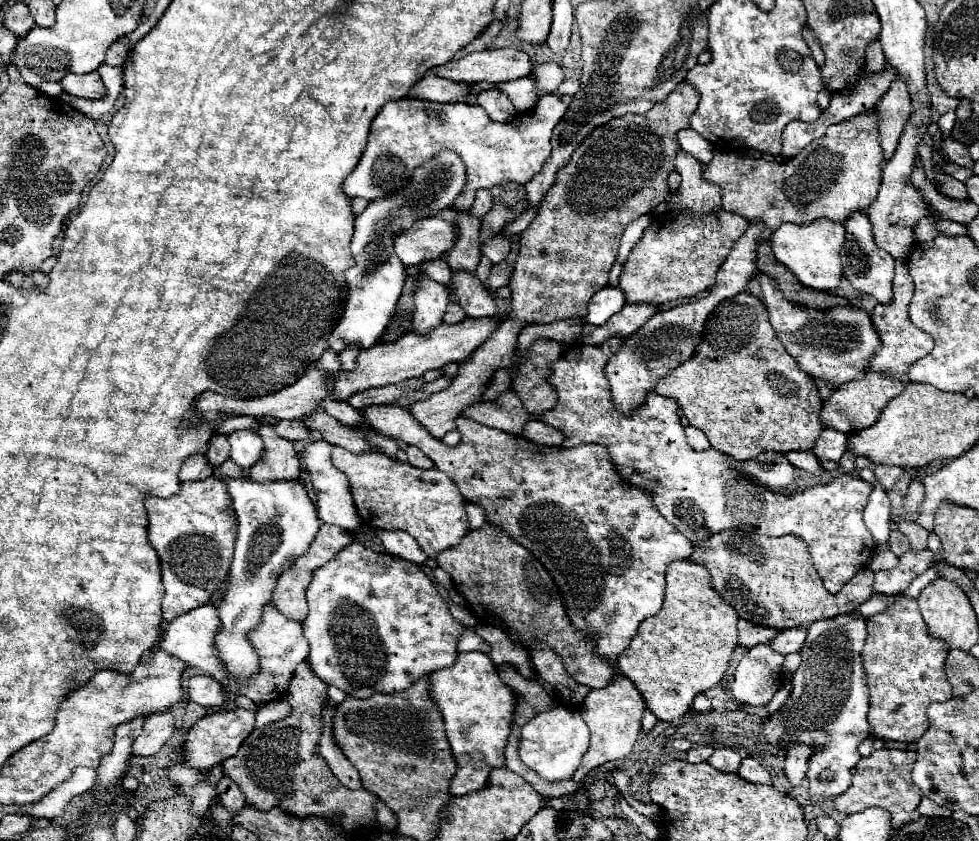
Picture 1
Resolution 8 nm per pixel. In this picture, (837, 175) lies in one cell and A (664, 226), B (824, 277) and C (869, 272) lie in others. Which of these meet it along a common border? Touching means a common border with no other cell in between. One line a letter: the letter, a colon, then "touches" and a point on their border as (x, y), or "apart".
A: touches (736, 213)
B: touches (807, 223)
C: touches (852, 213)

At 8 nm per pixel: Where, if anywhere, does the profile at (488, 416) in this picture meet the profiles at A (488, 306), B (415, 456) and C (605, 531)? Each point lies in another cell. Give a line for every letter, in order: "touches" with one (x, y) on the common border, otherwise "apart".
A: apart
B: apart
C: touches (488, 426)

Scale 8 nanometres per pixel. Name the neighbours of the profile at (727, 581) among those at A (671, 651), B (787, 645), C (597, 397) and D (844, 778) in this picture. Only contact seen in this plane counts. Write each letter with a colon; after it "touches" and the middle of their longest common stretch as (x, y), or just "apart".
A: touches (712, 587)
B: touches (794, 627)
C: touches (796, 537)
D: touches (832, 617)

